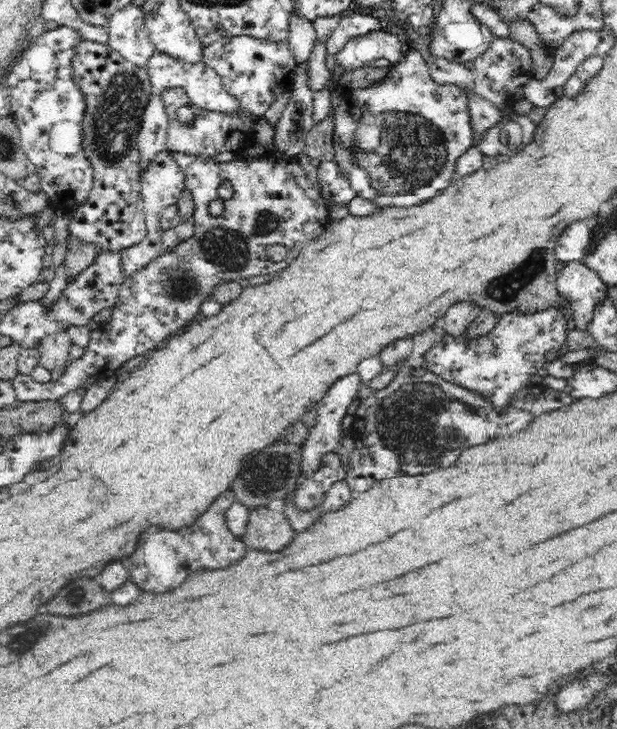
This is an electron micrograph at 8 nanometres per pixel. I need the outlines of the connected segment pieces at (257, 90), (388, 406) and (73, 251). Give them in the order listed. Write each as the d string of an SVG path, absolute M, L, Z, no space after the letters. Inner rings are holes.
M252 36L215 40L203 47L201 61L220 77L223 89L237 100L240 109L263 116L273 102L276 91L290 87L298 66L287 39L271 41Z
M436 324L434 327L431 327L430 329L427 329L426 331L411 337L413 340L413 351L412 355L407 358L408 364L410 364L410 368L408 368L408 366L401 366L402 370L399 370L394 378L392 378L392 380L384 388L373 391L366 398L360 400L360 404L358 406L358 410L356 410L355 415L358 420L362 420L362 426L360 426L362 430L358 430L358 432L354 434L354 438L356 438L356 449L349 455L348 472L345 478L345 482L349 485L350 490L354 494L364 492L366 489L370 488L370 486L374 483L374 480L392 478L392 476L406 476L406 474L424 474L424 472L432 472L432 470L436 470L436 468L440 468L440 466L444 466L444 468L446 468L446 466L452 466L452 464L454 464L454 460L460 456L460 452L468 448L468 444L469 446L475 446L484 444L489 439L493 439L486 438L486 434L484 434L486 430L484 430L484 420L482 420L482 418L494 418L494 416L496 416L497 408L492 405L492 402L490 402L490 399L488 399L486 395L482 395L482 393L470 389L462 390L462 385L456 386L455 382L450 382L446 379L442 380L442 377L438 378L436 373L432 374L432 378L430 378L430 384L428 385L426 385L425 382L420 382L420 384L418 384L414 378L410 378L410 376L408 376L408 374L416 374L416 376L420 376L420 374L424 374L424 372L426 372L426 374L430 374L430 372L428 372L426 361L423 359L424 351L432 348L432 346L434 346L438 341L441 341L442 338L444 338L444 334L444 329L439 324ZM452 388L458 388L460 392L466 392L466 398L462 398L462 400L460 400L456 394L452 394ZM462 404L464 404L464 408L466 408L466 406L470 406L470 416L474 416L474 418L462 418Z
M68 237L66 243L66 254L61 264L63 268L63 281L72 284L86 268L96 262L98 252L93 246L84 244L81 240Z

